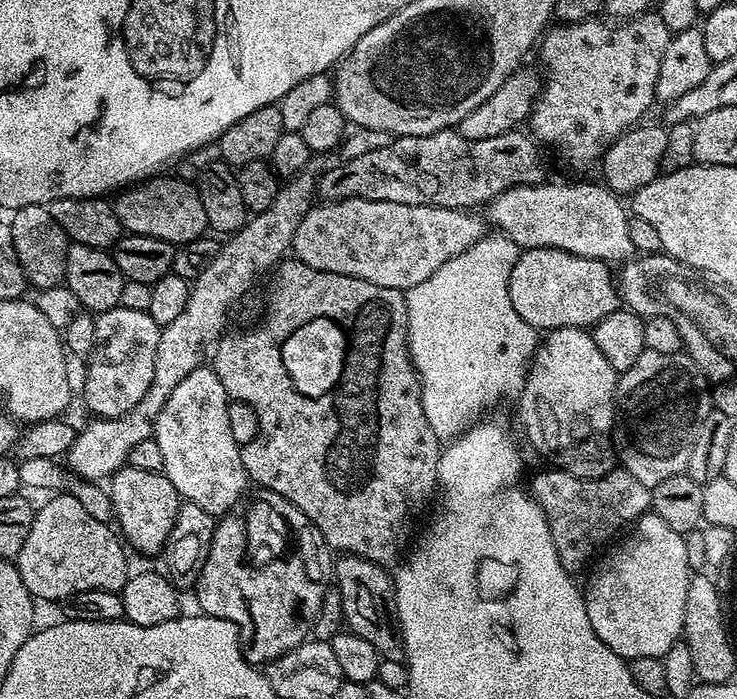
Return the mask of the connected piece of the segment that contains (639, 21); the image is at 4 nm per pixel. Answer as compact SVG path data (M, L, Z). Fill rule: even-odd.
M652 10L617 23L617 28L602 21L593 18L577 24L557 23L545 31L538 44L544 76L542 72L542 87L532 105L530 132L541 145L557 148L572 168L588 168L595 160L597 163L610 144L647 117L648 107L656 100L658 70L662 70L662 57L670 39L666 22Z

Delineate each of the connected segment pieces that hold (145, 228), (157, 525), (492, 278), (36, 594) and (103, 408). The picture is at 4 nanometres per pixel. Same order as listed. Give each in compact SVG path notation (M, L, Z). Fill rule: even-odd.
M157 174L123 189L115 197L114 207L125 233L162 238L162 242L170 242L173 246L196 240L209 231L202 198L198 198L195 187L189 181L181 180L175 174Z
M125 466L111 476L106 491L112 500L115 527L126 541L127 547L133 553L145 552L148 556L154 555L155 552L156 555L163 553L164 544L174 530L182 503L178 490L174 490L170 478L166 478L163 471L151 472Z
M486 234L481 240L474 242L474 246L470 246L470 250L466 250L462 254L450 258L450 262L438 266L438 270L434 270L434 274L430 274L430 278L426 278L426 282L418 282L418 286L407 289L404 301L408 311L408 353L412 356L412 365L416 368L416 378L420 382L420 401L422 410L426 414L426 422L430 422L430 430L434 430L434 434L441 442L455 440L457 436L461 436L473 424L477 423L483 417L480 415L487 408L494 407L503 396L515 397L524 387L524 380L528 377L528 370L532 366L532 358L536 355L538 332L537 329L530 326L530 322L526 322L526 318L522 318L522 314L518 314L518 310L514 310L514 302L510 302L510 274L518 262L521 251L522 249L509 236Z
M67 494L49 496L52 497L41 508L35 509L30 534L26 534L26 542L22 542L22 550L14 558L18 574L22 574L22 582L26 582L28 593L37 601L63 602L74 594L82 594L82 590L120 592L130 575L129 553L126 551L121 537L114 531L113 525L98 522L98 518L93 518L86 510L86 506L82 506L82 502L78 502L78 498Z
M122 306L112 307L108 311L99 313L94 322L94 344L86 362L88 370L84 378L82 398L87 408L92 412L91 415L108 419L128 413L145 397L154 378L154 359L157 357L161 327L154 322L148 312L131 310Z

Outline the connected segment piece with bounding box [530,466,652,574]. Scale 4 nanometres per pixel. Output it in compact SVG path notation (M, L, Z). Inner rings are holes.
M613 467L605 476L593 480L571 476L569 472L551 471L540 472L533 478L530 495L544 511L562 566L573 574L579 573L579 568L586 567L588 559L611 536L619 537L651 509L651 491L642 482L638 482L634 474L624 471L623 467Z

